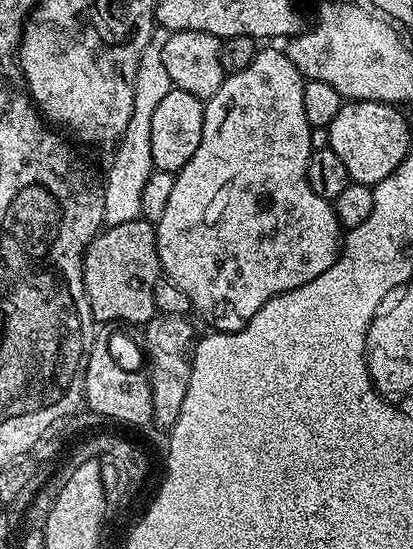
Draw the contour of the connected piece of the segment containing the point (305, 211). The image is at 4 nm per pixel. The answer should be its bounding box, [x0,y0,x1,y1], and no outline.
[155,48,342,333]

